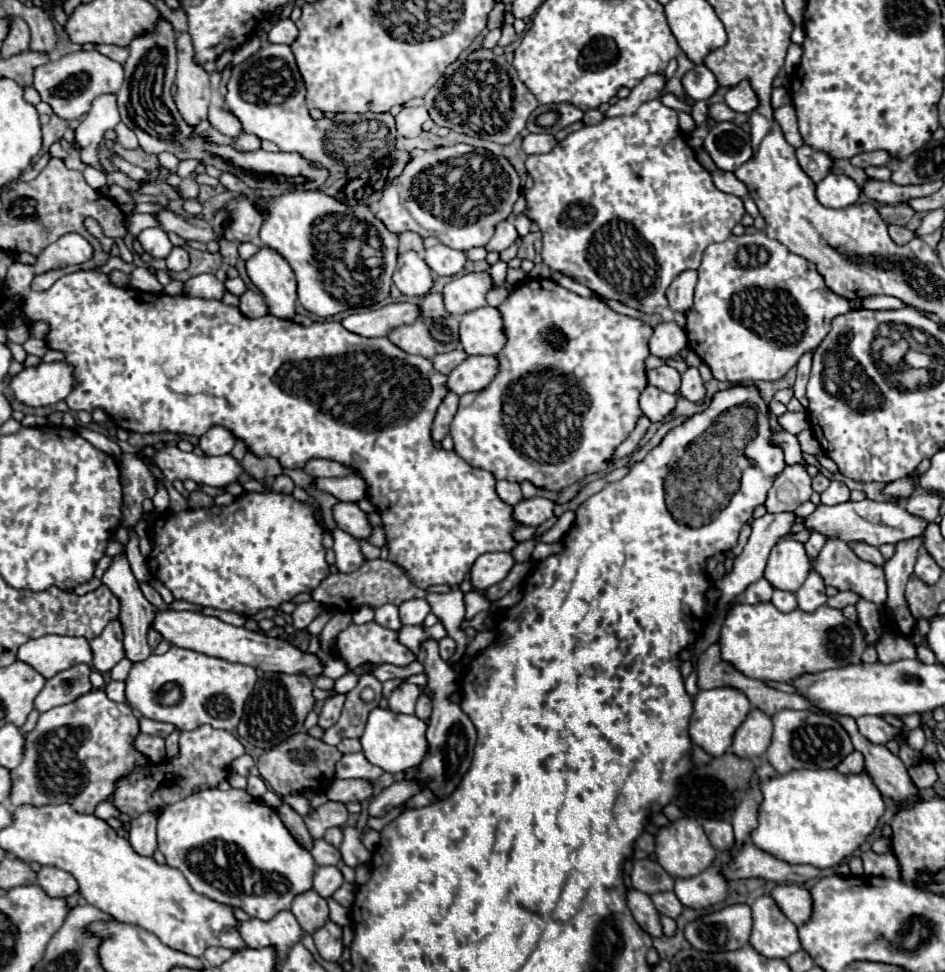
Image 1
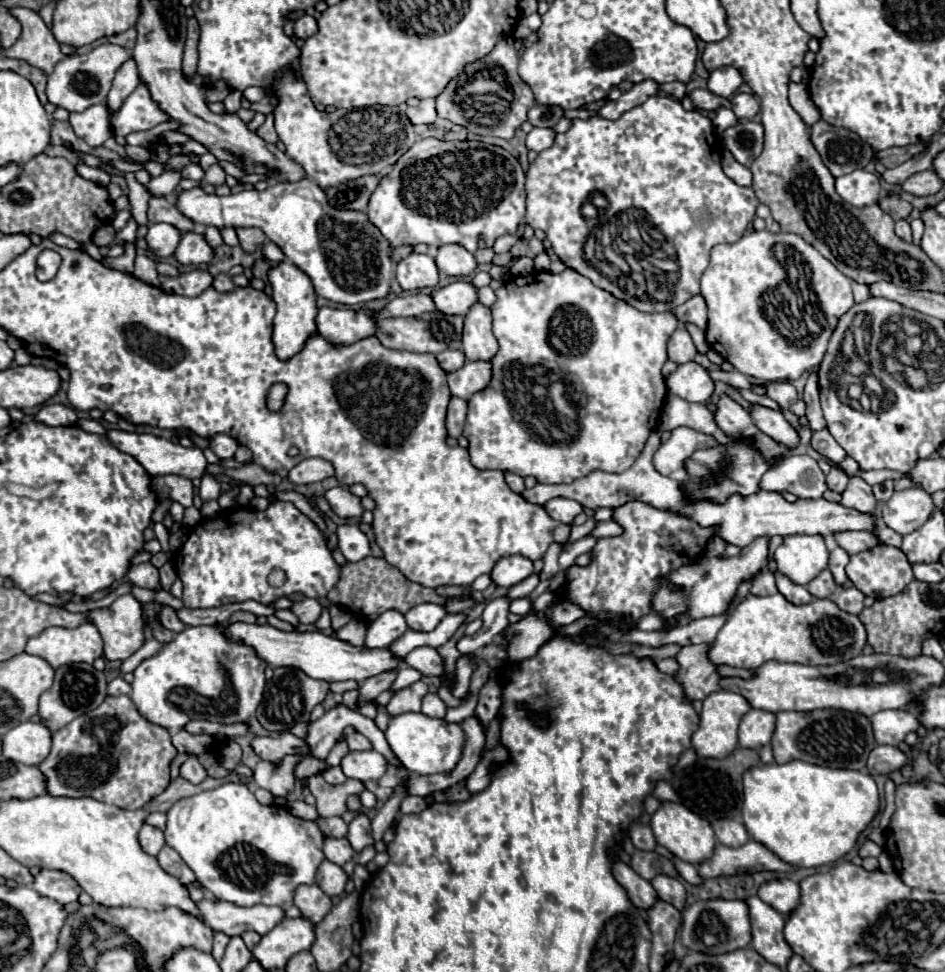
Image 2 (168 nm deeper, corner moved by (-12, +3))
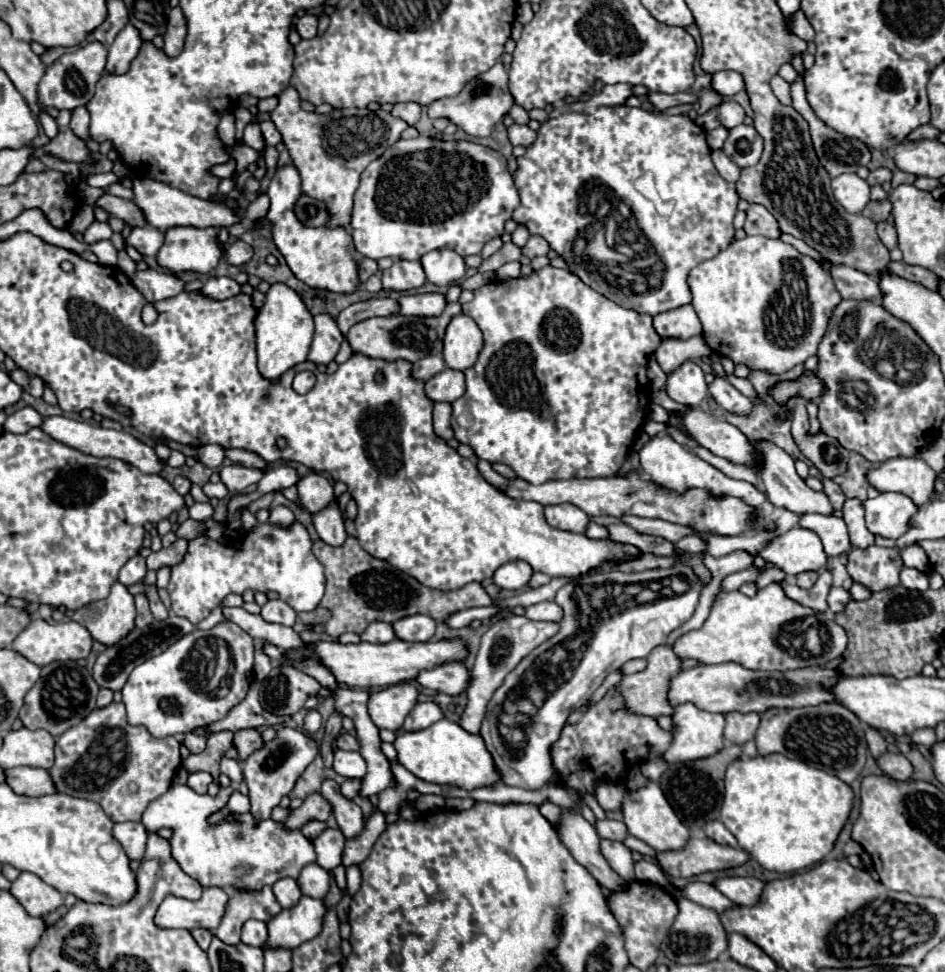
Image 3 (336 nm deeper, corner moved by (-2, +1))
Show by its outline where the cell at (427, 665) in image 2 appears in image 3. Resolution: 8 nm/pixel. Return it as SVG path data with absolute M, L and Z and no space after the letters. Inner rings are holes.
M440 663L432 669L420 671L416 681L422 687L442 691L448 695L458 695L468 687L470 675L462 663Z

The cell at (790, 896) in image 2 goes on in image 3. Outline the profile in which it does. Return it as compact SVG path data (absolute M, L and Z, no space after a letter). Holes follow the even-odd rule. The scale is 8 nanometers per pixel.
M724 877L716 881L718 891L744 907L754 907L756 903L760 903L764 885L766 883L756 877Z

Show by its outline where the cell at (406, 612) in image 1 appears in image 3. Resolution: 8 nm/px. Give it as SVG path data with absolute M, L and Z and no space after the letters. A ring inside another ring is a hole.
M408 615L398 619L394 625L396 637L402 641L428 641L434 635L436 621L430 615Z

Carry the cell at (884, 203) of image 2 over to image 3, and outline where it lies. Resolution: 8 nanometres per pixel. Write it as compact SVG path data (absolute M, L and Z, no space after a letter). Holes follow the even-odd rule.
M884 199L884 201L870 201L870 203L864 207L862 213L864 213L866 217L874 219L876 223L878 223L878 221L886 221L886 219L890 217L890 213L892 213L892 203L890 203L888 199Z

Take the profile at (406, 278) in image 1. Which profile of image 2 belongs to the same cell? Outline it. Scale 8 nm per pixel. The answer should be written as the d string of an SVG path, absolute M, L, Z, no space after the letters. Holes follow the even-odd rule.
M412 253L396 265L396 279L404 291L436 287L438 267L430 255Z

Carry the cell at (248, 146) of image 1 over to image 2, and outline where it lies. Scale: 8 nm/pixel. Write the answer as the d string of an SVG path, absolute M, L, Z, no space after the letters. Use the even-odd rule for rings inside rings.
M268 115L266 121L264 121L264 125L262 125L256 133L258 133L264 141L268 141L268 143L276 143L276 141L278 141L278 135L276 135L276 129L274 129L274 117Z

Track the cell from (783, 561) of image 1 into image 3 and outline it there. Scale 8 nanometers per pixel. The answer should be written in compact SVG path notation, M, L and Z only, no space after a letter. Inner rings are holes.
M794 527L776 537L760 555L766 563L772 563L792 577L804 571L820 571L826 565L826 555L820 547L818 535L804 527Z

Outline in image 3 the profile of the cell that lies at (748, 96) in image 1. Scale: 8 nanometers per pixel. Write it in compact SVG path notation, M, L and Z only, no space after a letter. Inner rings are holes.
M722 101L718 107L718 117L726 129L732 129L732 127L744 123L746 115L744 115L744 109L736 101Z

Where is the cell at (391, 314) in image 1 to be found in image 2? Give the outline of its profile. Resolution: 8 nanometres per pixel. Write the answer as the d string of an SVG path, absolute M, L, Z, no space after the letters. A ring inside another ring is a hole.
M322 307L316 317L318 333L326 337L334 347L352 345L360 339L374 335L374 319L368 311L354 311L354 309L332 309Z

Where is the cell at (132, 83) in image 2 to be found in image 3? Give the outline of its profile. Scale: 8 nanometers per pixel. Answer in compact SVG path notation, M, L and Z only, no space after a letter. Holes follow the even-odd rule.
M128 23L120 35L116 35L114 43L108 47L108 61L106 61L106 73L110 75L124 75L130 69L130 63L138 55L142 47L140 35L136 35L136 29Z

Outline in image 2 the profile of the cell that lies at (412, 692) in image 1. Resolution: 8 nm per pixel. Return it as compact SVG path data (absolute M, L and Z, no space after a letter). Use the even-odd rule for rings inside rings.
M416 681L414 685L396 691L388 701L386 711L390 713L390 717L396 717L408 711L420 711L420 703L426 693L428 693L428 685L424 681Z

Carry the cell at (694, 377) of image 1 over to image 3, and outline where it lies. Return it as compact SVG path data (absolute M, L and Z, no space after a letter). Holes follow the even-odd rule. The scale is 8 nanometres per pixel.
M754 441L754 451L756 451L756 463L754 463L754 469L758 471L760 479L762 479L762 485L764 485L764 491L770 499L770 503L778 509L788 509L788 511L794 511L798 515L804 515L804 513L822 513L822 515L830 515L832 513L832 505L828 501L828 497L822 493L822 491L812 491L804 479L796 473L794 469L794 459L780 447L776 447L774 443L770 441Z

